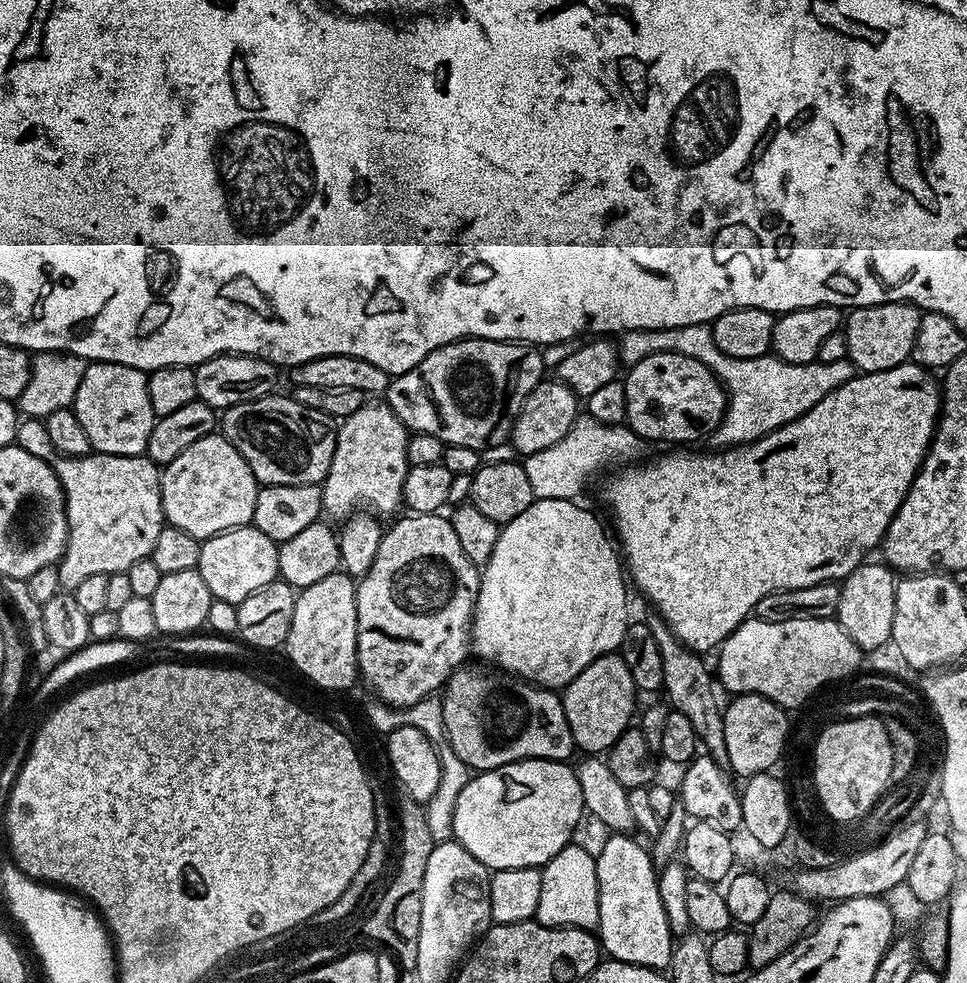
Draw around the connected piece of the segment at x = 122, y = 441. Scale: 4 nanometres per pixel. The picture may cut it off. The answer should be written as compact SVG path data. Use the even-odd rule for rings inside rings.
M89 363L71 409L78 422L82 422L82 430L86 430L86 438L90 438L96 452L105 452L108 456L142 456L147 453L150 430L158 417L150 406L148 377L141 369L125 364Z

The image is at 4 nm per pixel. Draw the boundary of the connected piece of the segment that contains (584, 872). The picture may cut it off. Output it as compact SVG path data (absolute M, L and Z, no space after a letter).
M570 842L542 868L542 895L538 898L538 910L534 919L551 928L587 928L595 929L599 922L599 884L595 874L596 857L588 853L582 845Z

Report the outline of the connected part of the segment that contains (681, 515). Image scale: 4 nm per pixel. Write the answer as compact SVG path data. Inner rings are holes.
M909 362L909 363L907 363L907 364L899 364L899 365L898 365L898 366L894 366L894 367L893 367L893 368L891 368L891 369L890 369L890 370L882 370L882 371L881 371L881 372L865 372L865 373L863 373L863 374L858 374L858 375L857 375L857 376L856 376L856 377L855 377L855 378L853 378L853 380L851 380L851 381L850 381L850 382L846 382L846 383L845 383L845 384L843 384L843 385L842 385L842 386L838 386L838 387L837 387L837 388L835 388L835 389L834 389L834 391L832 391L832 392L831 392L831 393L830 393L830 394L826 394L826 398L822 398L822 402L818 402L818 403L817 403L817 404L815 404L815 405L814 405L814 406L813 406L813 407L812 407L812 408L811 408L811 409L810 409L810 410L806 410L806 414L802 414L802 415L801 415L801 416L799 416L799 418L798 418L798 419L796 419L796 420L795 420L795 421L794 421L794 422L786 422L786 426L782 426L782 427L781 427L781 428L779 428L779 429L778 429L778 430L774 430L774 431L773 431L773 432L771 432L771 433L770 433L770 434L766 434L766 435L765 435L765 436L763 436L763 437L762 437L762 438L758 438L758 439L757 439L757 440L755 440L755 441L754 441L754 442L750 442L750 443L749 443L749 444L738 444L738 445L736 445L736 447L734 447L734 448L725 448L725 449L723 449L723 450L712 450L712 451L716 451L716 452L712 452L712 453L710 453L710 454L709 454L709 456L707 456L707 454L706 454L706 453L704 453L704 452L684 452L684 451L688 451L688 450L668 450L668 451L672 451L672 452L668 452L668 453L666 453L666 454L665 454L665 456L660 456L660 457L658 457L658 458L657 458L657 460L656 460L656 461L654 461L654 462L653 462L653 464L644 464L644 463L645 463L645 462L637 462L637 463L635 463L635 464L633 464L633 465L631 465L631 466L624 466L624 467L621 467L621 469L622 469L622 470L621 470L621 472L620 472L620 473L618 473L618 474L617 474L617 476L616 476L616 477L614 477L614 478L613 478L613 480L612 480L612 481L610 481L610 482L609 482L609 484L608 484L608 508L609 508L609 510L610 510L610 511L612 511L612 516L613 516L613 520L612 520L612 524L613 524L613 525L612 525L612 524L611 524L611 527L612 527L612 528L613 528L613 529L614 529L614 536L615 536L615 539L616 539L616 540L617 540L617 541L618 541L618 548L619 548L619 551L620 551L620 552L621 552L621 553L622 553L622 560L623 560L623 563L624 563L624 564L625 564L625 565L626 565L626 572L627 572L627 575L628 575L628 576L629 576L629 577L630 577L630 580L631 580L631 583L632 583L632 584L633 584L633 585L634 585L634 588L635 588L635 584L634 584L634 583L636 583L636 588L637 588L637 590L638 590L638 591L640 591L640 592L641 592L641 594L642 594L642 595L644 595L644 596L645 596L645 598L646 598L646 599L648 599L648 600L649 600L649 602L650 602L650 603L652 603L652 604L653 604L653 606L654 606L654 607L656 607L656 608L653 608L653 609L655 609L655 611L656 611L656 612L657 612L657 613L658 613L658 615L659 615L659 616L661 616L661 618L663 618L663 619L664 619L664 620L665 620L665 622L666 622L666 623L667 623L667 624L668 624L668 625L669 625L669 626L670 626L670 630L671 630L671 631L672 631L672 633L674 633L674 634L675 634L675 635L676 635L676 637L677 637L677 638L678 638L678 639L679 639L679 640L681 640L681 641L682 641L682 642L683 642L683 643L684 643L684 645L685 645L685 646L686 646L686 647L687 647L687 648L690 648L690 649L692 649L692 651L694 651L694 652L699 652L699 653L701 653L701 654L708 654L708 651L710 651L710 650L711 650L711 648L712 648L712 651L713 651L713 650L716 650L716 649L719 649L719 647L720 647L720 645L721 645L721 644L723 644L723 642L724 642L724 640L725 640L725 639L726 639L726 637L728 637L728 635L729 635L729 634L730 634L730 633L732 633L732 631L733 631L733 630L734 630L734 629L736 629L736 628L737 628L737 627L738 627L738 626L739 626L739 625L740 625L740 624L741 624L741 623L742 623L742 621L744 621L744 620L746 620L746 619L749 619L749 617L751 617L751 616L752 616L752 615L753 615L753 612L754 612L754 609L755 609L755 607L756 607L756 603L757 603L757 602L758 602L758 601L759 601L759 600L760 600L760 599L762 599L762 597L764 597L764 596L765 596L765 595L766 595L766 594L770 594L770 593L771 593L771 592L781 592L781 591L782 591L782 590L790 590L790 589L791 589L791 588L801 588L801 587L802 587L802 586L814 586L814 585L815 585L815 584L826 584L826 583L829 583L829 582L840 582L840 581L843 581L843 579L844 579L844 577L846 577L846 576L848 576L848 575L850 575L850 574L851 574L851 573L852 573L852 571L853 571L853 570L855 570L855 568L857 568L857 567L858 567L858 566L859 566L859 564L863 564L863 563L865 563L865 560L866 560L866 557L867 557L867 556L864 556L864 555L866 555L866 554L867 554L867 552L872 552L872 551L874 551L874 550L875 550L875 548L876 548L876 551L877 551L877 549L879 549L879 548L880 548L880 547L881 547L881 544L882 544L882 541L883 541L883 539L884 539L884 535L885 535L885 534L886 534L886 530L887 530L887 529L888 529L888 527L889 527L889 526L890 526L890 522L891 522L891 521L892 521L892 519L893 519L893 518L894 518L894 514L898 514L898 506L902 506L902 502L903 502L903 501L904 501L904 499L905 499L905 498L906 498L906 494L907 494L907 493L908 493L908 491L909 491L909 490L910 490L910 486L911 486L911 485L912 485L912 483L913 483L913 482L914 482L914 478L915 478L915 477L916 477L916 471L917 471L917 470L918 470L918 469L920 469L920 463L922 463L922 462L923 462L923 461L924 461L924 455L925 455L925 454L926 454L926 453L928 453L928 446L929 446L929 444L931 444L931 443L932 443L932 436L933 436L933 434L935 434L935 432L936 432L936 426L937 426L937 423L938 423L938 421L939 421L939 419L940 419L940 414L941 414L941 411L942 411L942 384L941 384L941 381L940 381L940 380L939 380L939 379L937 379L937 377L936 377L936 380L935 380L935 378L934 378L934 377L932 377L932 376L935 376L935 375L933 375L933 373L932 373L932 372L931 372L931 371L929 371L929 369L927 369L927 368L923 368L923 367L922 367L922 366L921 366L921 365L920 365L920 364L913 364L913 363L911 363L911 362Z

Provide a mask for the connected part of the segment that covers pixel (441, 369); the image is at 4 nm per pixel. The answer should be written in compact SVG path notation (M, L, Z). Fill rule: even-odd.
M469 338L442 346L418 366L406 370L388 381L386 403L412 432L434 434L445 446L470 446L477 450L505 443L512 434L512 422L520 413L526 398L546 376L546 365L539 347L511 340L482 340Z

